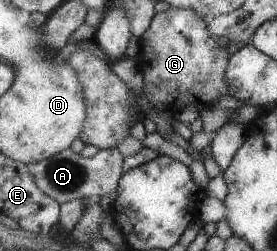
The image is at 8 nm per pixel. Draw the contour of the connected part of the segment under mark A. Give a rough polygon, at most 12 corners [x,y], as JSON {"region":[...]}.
{"region":[[117,147],[85,158],[67,148],[29,164],[43,193],[63,204],[117,191]]}

